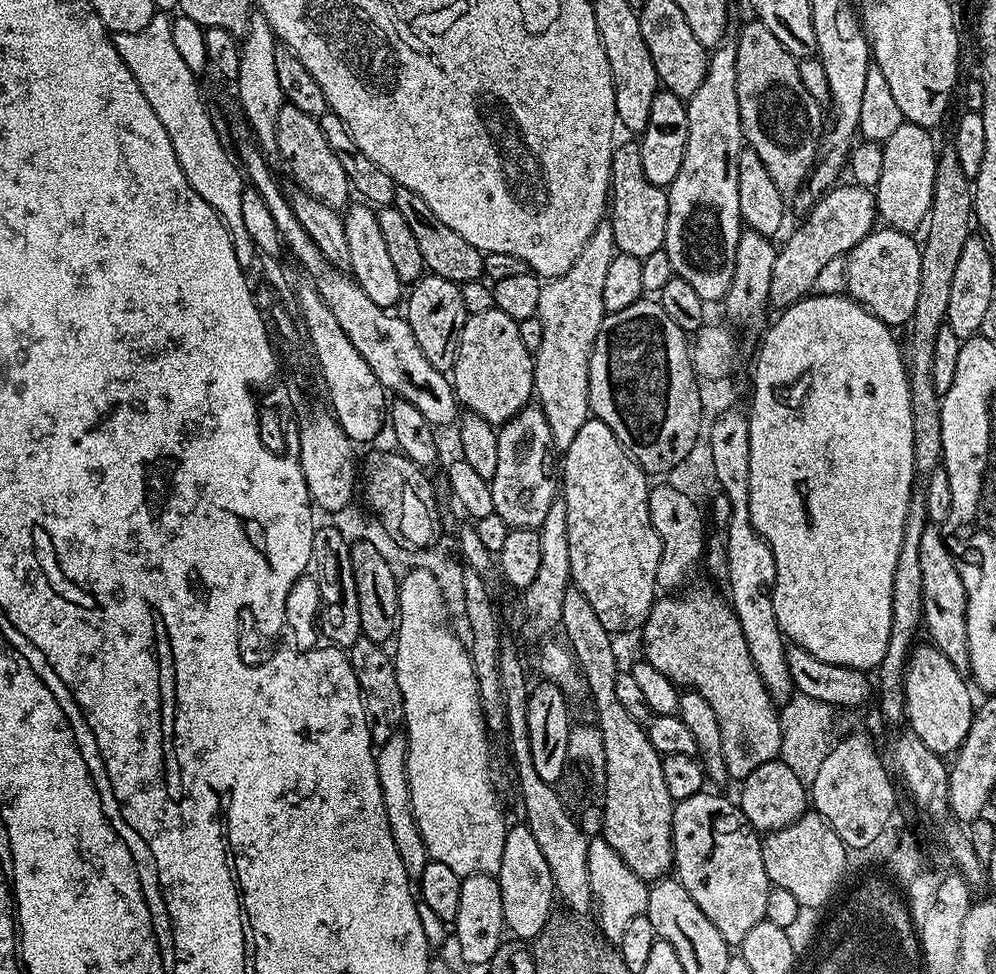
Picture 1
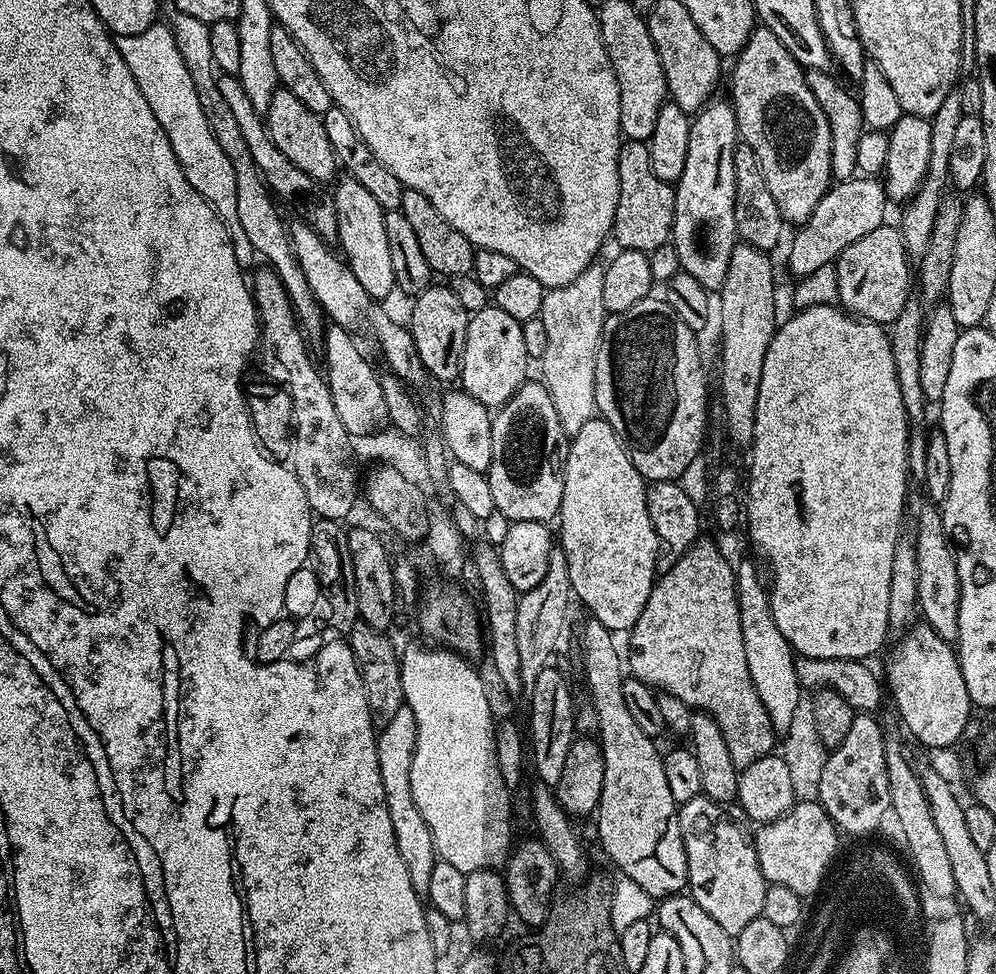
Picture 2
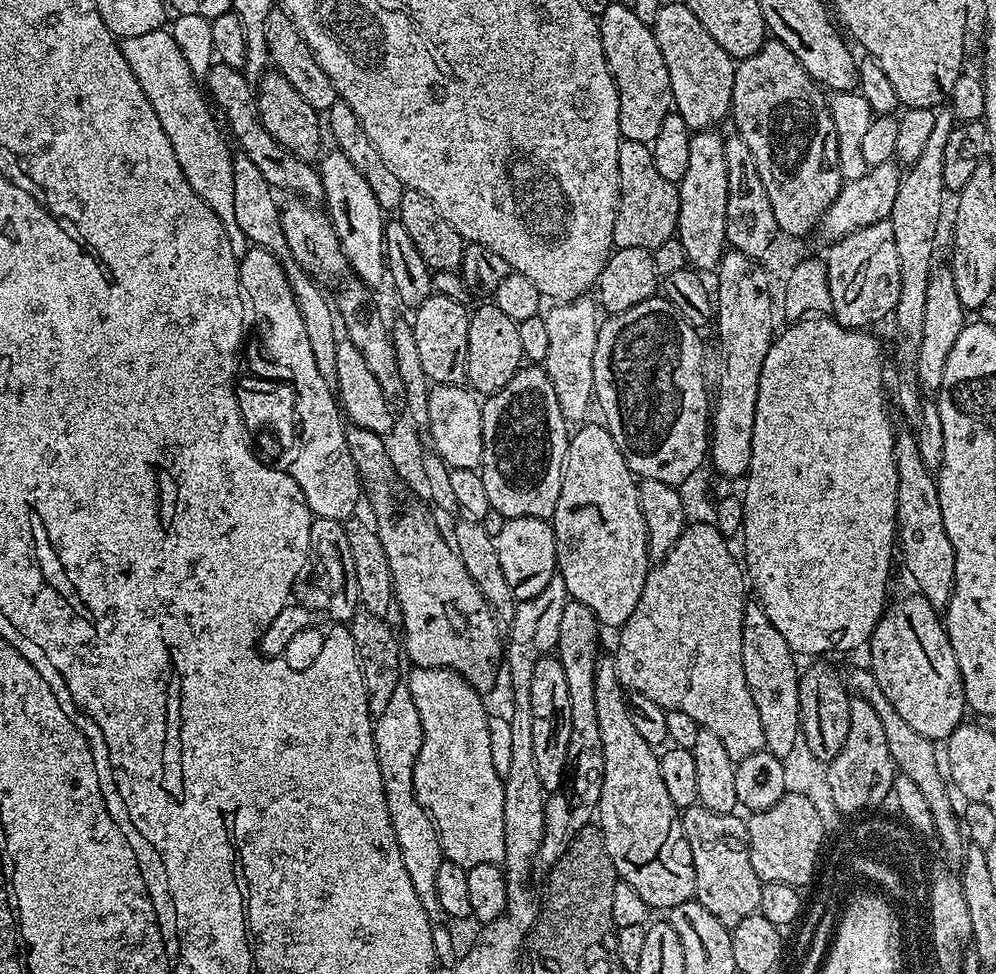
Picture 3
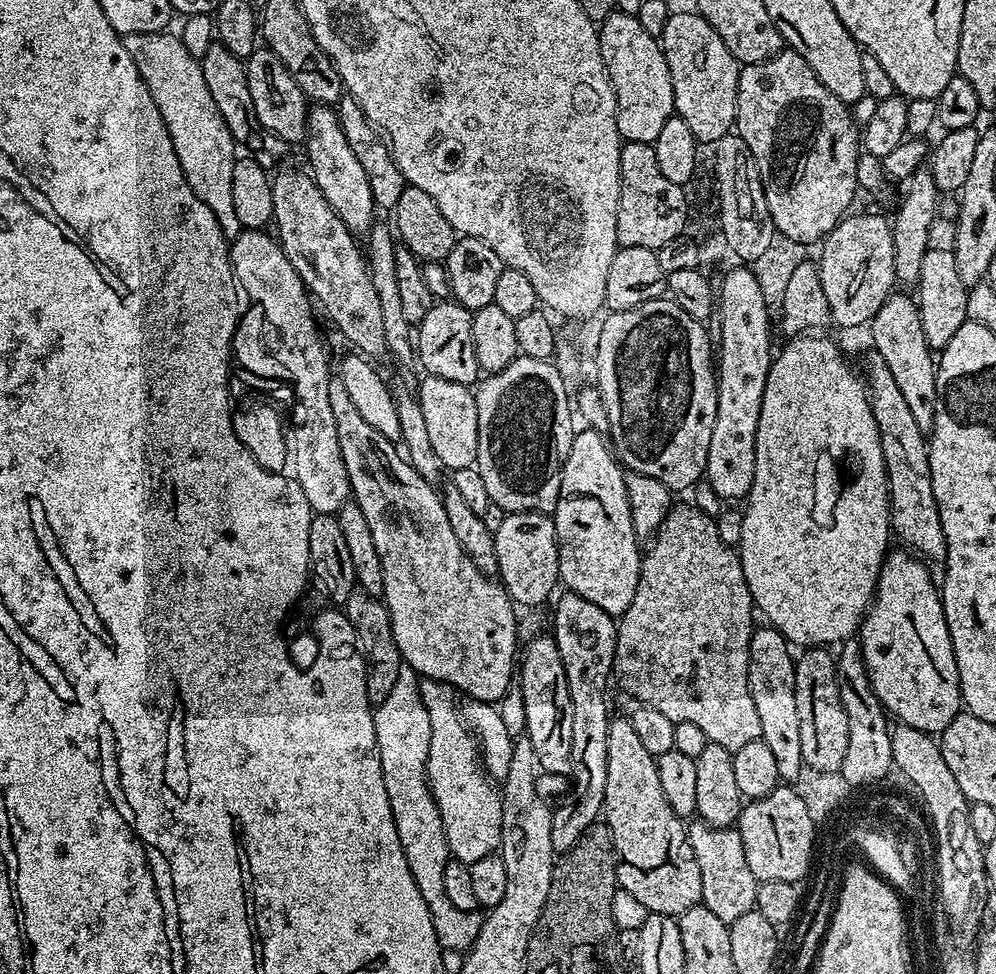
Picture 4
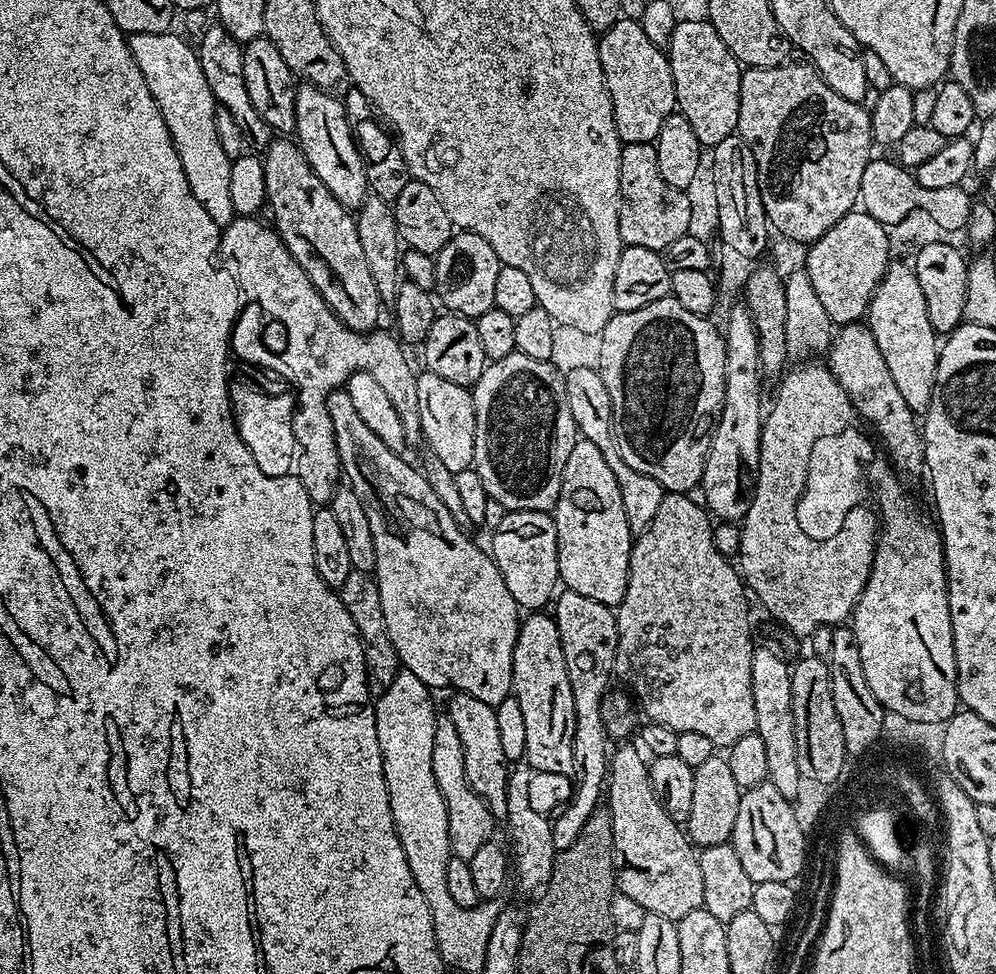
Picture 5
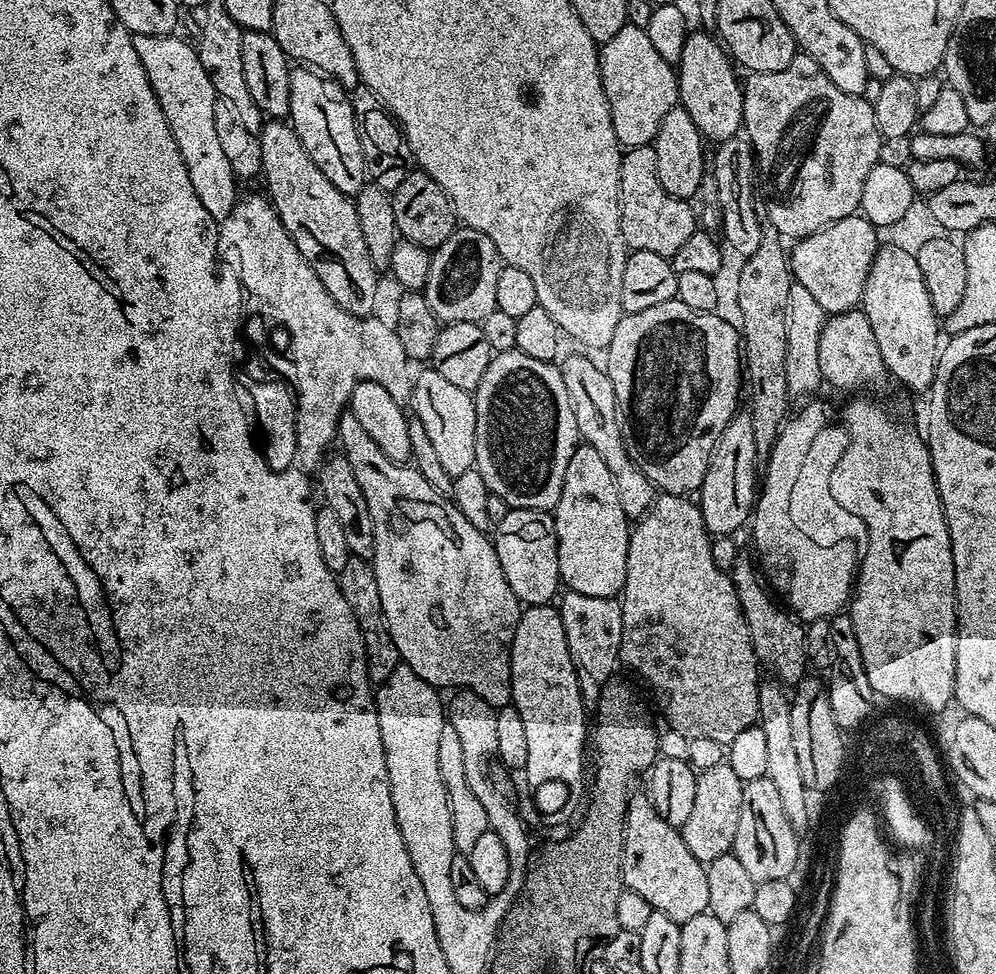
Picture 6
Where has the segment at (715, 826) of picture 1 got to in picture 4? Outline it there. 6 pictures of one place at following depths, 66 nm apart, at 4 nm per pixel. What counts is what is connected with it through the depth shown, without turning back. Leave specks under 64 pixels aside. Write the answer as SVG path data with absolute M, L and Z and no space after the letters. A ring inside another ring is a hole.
M703 822L692 823L687 825L688 841L698 862L698 874L702 874L703 907L708 908L710 914L722 918L724 924L733 924L738 918L742 918L742 914L755 909L758 885L754 874L750 874L740 833L735 827L712 828Z

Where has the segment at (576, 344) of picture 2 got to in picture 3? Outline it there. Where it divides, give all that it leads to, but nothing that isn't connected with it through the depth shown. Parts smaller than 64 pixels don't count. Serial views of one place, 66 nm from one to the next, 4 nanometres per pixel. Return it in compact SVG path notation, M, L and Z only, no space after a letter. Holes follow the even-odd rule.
M582 295L577 300L565 300L551 305L552 309L547 309L544 321L546 322L546 334L550 338L550 347L546 349L546 358L542 365L545 374L554 382L554 394L558 394L558 406L562 409L564 419L569 422L575 420L583 421L584 415L588 412L588 400L594 396L594 350L596 349L596 339L600 324L596 320L598 304L595 299Z

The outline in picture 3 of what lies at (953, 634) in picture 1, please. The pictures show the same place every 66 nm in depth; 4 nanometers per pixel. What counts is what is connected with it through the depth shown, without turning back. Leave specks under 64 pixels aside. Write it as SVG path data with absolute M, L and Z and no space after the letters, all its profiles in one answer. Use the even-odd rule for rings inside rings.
M911 431L896 432L896 445L894 446L894 462L898 466L898 506L896 507L896 534L898 537L898 552L904 555L904 564L916 583L915 588L919 595L924 596L930 606L937 610L948 607L956 575L954 574L954 546L950 542L950 534L946 534L946 526L942 522L942 506L938 502L936 489L936 476L926 470L922 462L922 454L918 452L918 442Z

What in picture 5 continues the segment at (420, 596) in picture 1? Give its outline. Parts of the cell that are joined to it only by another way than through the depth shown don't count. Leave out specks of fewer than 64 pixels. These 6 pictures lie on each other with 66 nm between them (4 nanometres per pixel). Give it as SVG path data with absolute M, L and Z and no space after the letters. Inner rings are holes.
M447 718L437 719L434 730L434 778L438 778L438 790L442 790L442 798L446 798L446 818L450 822L452 854L468 861L474 858L475 852L483 844L493 839L494 818L486 802L482 802L482 798L474 794L466 778L462 741L458 738L458 730L454 730L454 722L450 722Z

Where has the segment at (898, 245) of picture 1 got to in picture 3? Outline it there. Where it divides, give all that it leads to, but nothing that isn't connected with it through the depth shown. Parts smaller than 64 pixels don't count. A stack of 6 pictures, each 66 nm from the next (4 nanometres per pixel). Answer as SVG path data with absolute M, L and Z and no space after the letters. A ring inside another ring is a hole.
M889 219L874 222L846 238L837 240L827 249L830 278L831 315L844 328L868 330L879 320L893 315L899 298L899 262L894 231Z

